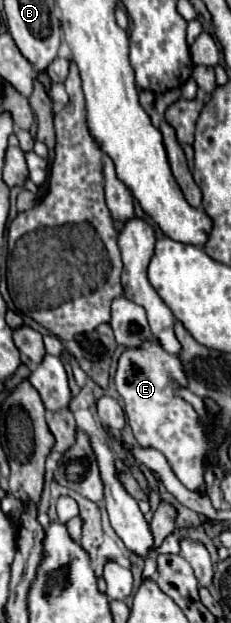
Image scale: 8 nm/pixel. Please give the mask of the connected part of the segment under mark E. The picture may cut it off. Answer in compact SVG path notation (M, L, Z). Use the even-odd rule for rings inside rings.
M143 341L139 349L125 349L119 357L115 385L125 401L125 413L141 447L161 451L177 479L189 491L205 489L205 453L209 447L203 421L195 409L177 395L179 387L187 387L187 373L177 355L169 355L155 341Z

